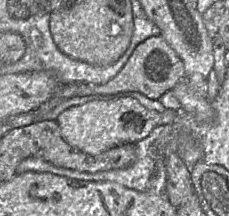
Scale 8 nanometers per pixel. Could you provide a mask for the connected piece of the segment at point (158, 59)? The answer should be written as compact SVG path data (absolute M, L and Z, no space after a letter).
M153 36L142 43L140 43L131 56L129 57L128 61L124 65L124 67L119 71L119 73L107 81L106 83L102 84L94 84L94 83L71 83L76 84L76 90L74 92L74 96L67 98L65 100L78 97L78 96L90 96L90 95L112 95L124 92L138 92L143 94L144 96L148 97L149 99L157 100L166 92L172 90L177 83L181 80L186 78L186 73L184 69L184 64L180 57L176 54L176 52L169 46L163 36Z

